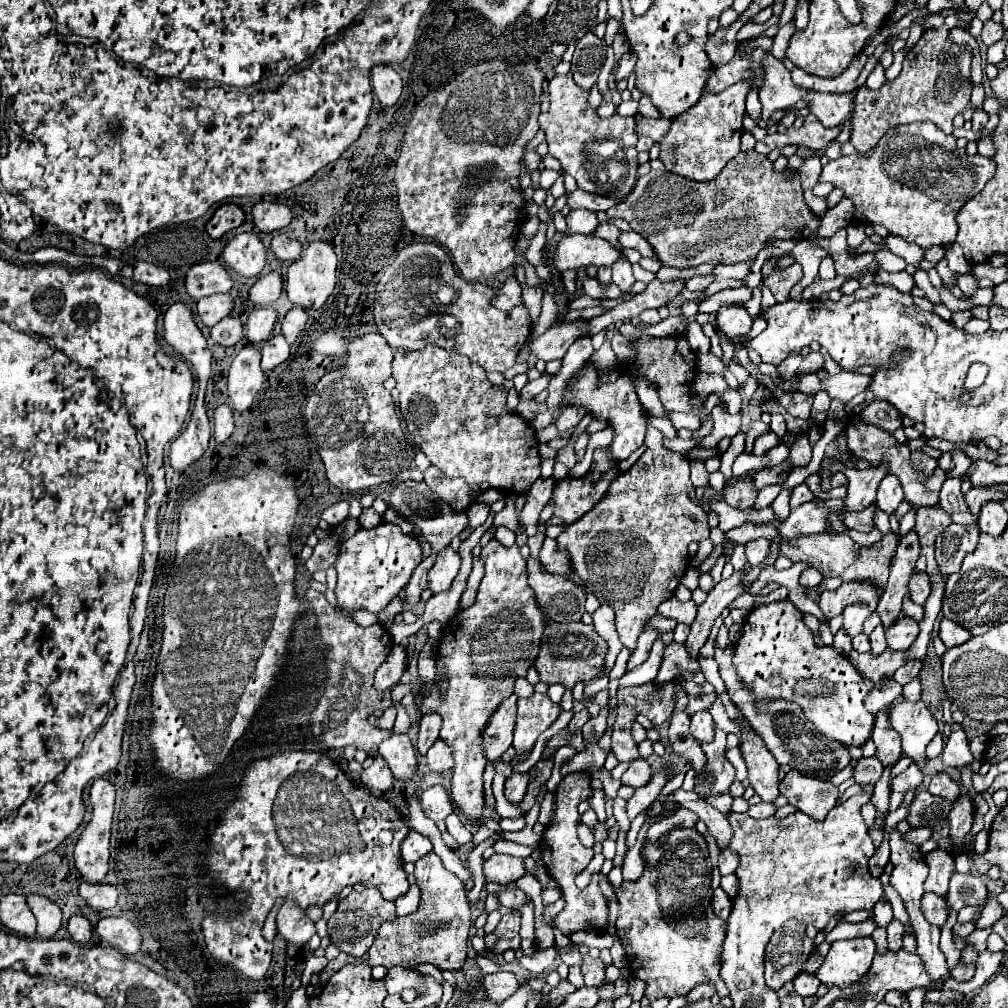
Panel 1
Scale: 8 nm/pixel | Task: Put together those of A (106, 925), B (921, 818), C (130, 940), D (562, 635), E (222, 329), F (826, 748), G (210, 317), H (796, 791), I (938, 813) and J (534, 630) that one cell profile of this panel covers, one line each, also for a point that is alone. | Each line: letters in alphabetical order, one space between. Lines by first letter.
A C
B I
D
E
F
G
H
J

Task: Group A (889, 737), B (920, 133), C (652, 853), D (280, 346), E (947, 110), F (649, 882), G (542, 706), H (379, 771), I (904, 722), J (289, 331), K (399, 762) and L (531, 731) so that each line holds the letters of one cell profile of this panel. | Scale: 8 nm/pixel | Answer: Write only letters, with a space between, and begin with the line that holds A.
A
B
C F
D
E
G L
H
I
J
K

